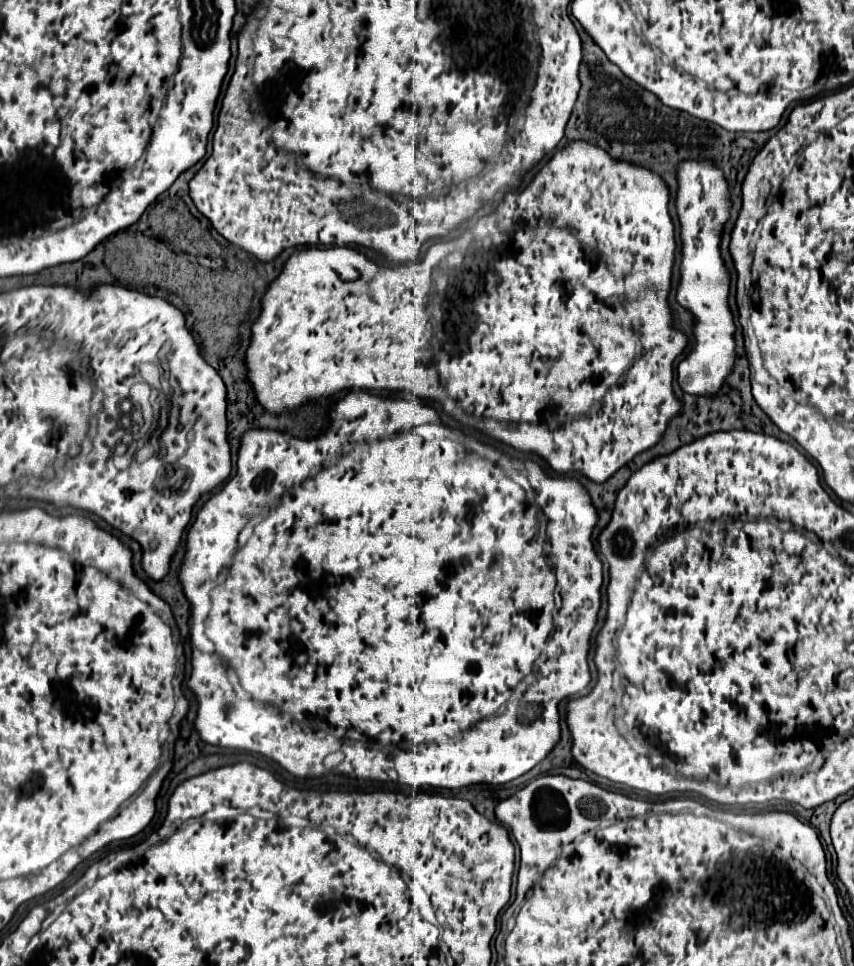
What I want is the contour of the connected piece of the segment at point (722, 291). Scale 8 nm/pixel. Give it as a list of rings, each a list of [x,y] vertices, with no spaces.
[[[684,161],[684,165],[678,167],[678,197],[676,197],[676,207],[678,207],[678,215],[680,215],[680,223],[682,223],[682,263],[680,263],[680,285],[678,285],[678,293],[676,299],[680,305],[684,305],[686,309],[690,309],[696,317],[696,327],[694,327],[694,335],[696,335],[696,345],[692,349],[692,353],[680,361],[678,365],[678,383],[686,393],[696,393],[696,395],[712,395],[720,389],[720,385],[724,383],[726,375],[732,371],[734,365],[734,321],[732,321],[732,313],[728,307],[728,289],[730,289],[730,279],[728,279],[728,271],[724,267],[724,261],[720,257],[720,233],[722,227],[728,219],[728,209],[730,209],[730,199],[728,199],[728,185],[724,179],[724,173],[710,165],[708,161]]]

